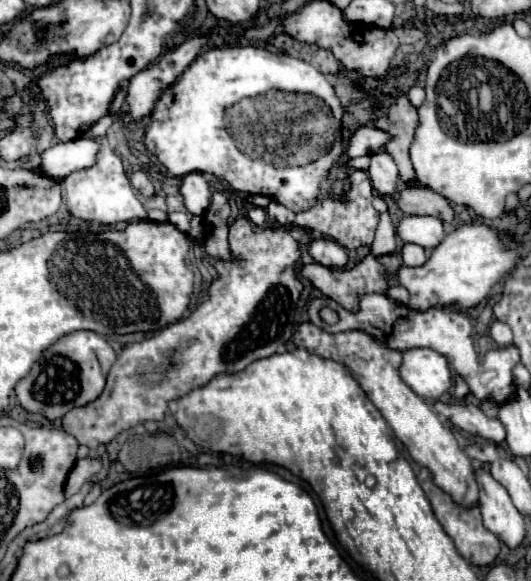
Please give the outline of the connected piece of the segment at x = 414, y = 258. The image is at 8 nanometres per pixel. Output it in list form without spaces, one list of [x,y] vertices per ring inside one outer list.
[[[406,243],[404,249],[402,249],[402,257],[404,257],[404,263],[408,267],[420,267],[426,263],[426,251],[418,245],[412,245],[412,243]]]

